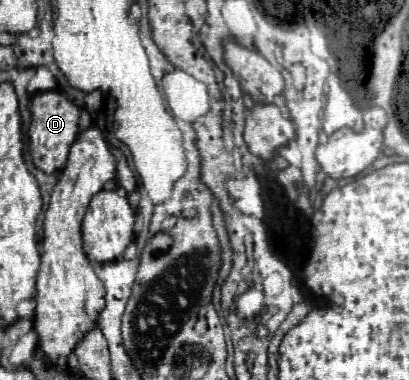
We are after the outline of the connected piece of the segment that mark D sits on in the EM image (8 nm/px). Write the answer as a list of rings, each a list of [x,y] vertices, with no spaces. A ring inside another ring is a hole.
[[[49,90],[33,96],[31,114],[33,114],[33,120],[29,126],[29,142],[31,142],[29,148],[31,148],[35,166],[47,174],[63,170],[69,148],[79,134],[79,108],[65,94]]]

